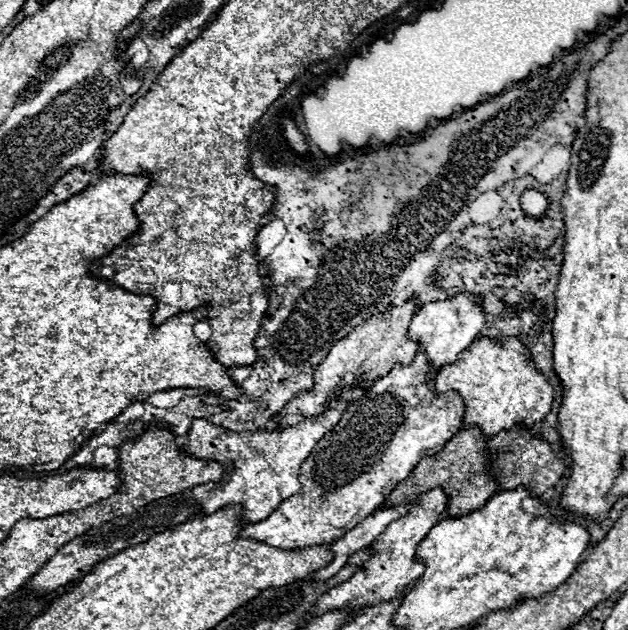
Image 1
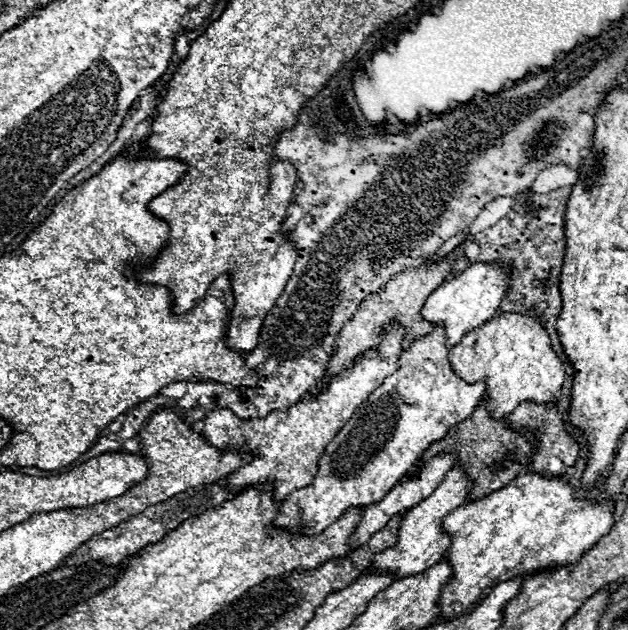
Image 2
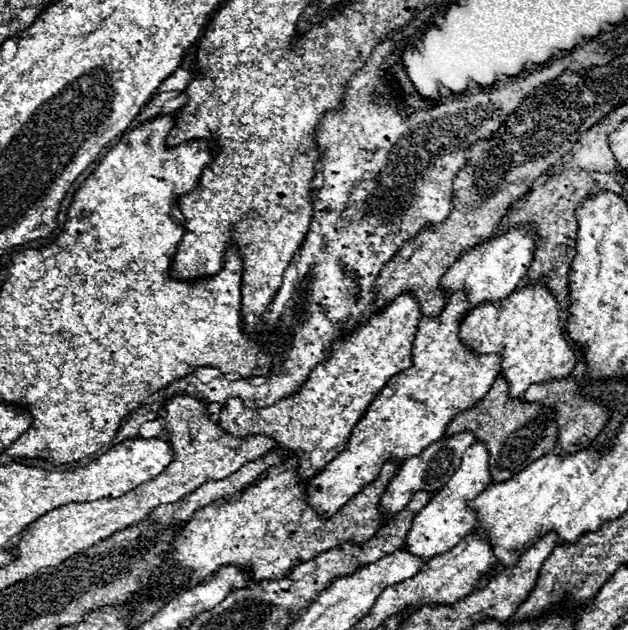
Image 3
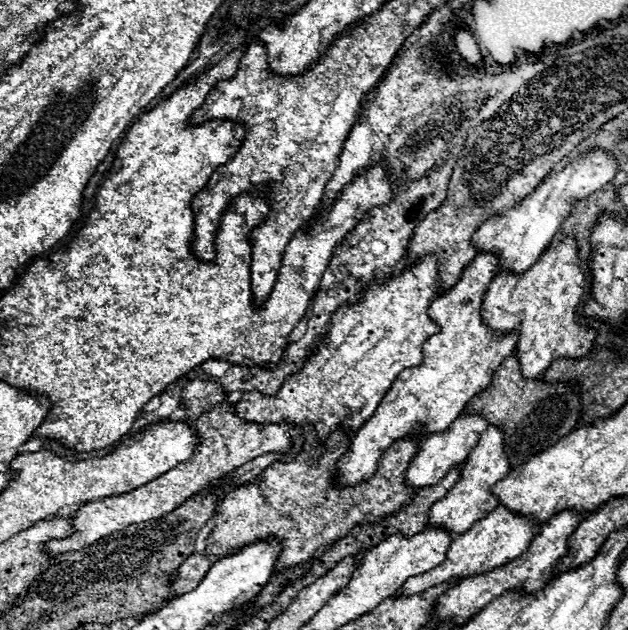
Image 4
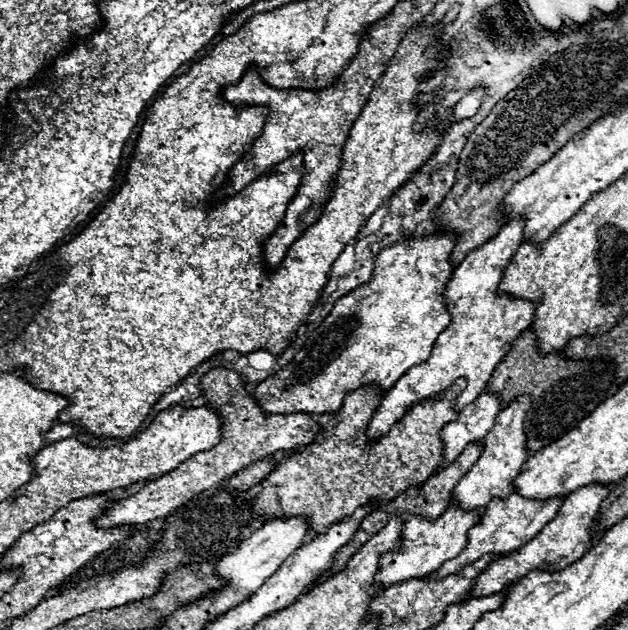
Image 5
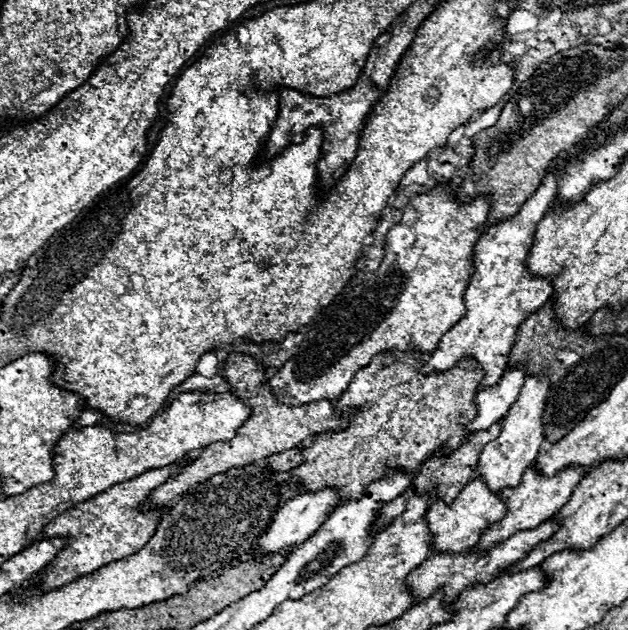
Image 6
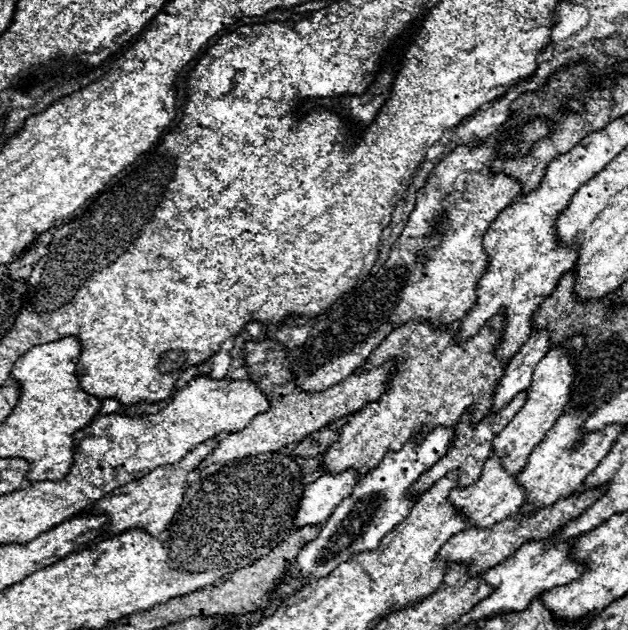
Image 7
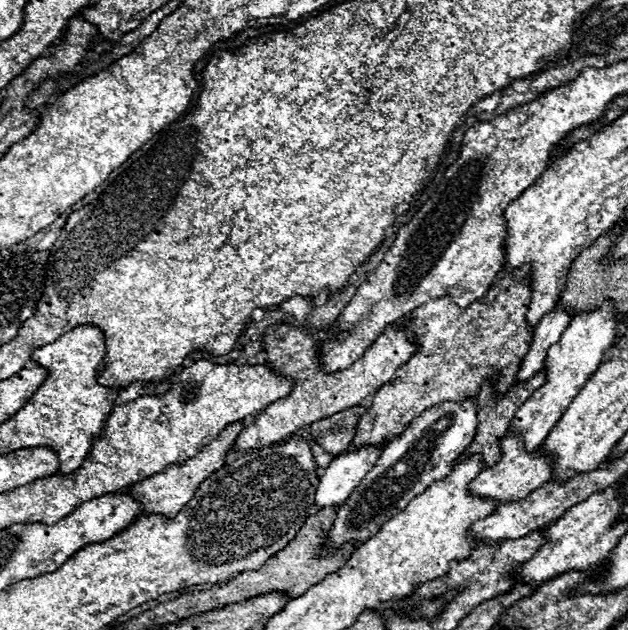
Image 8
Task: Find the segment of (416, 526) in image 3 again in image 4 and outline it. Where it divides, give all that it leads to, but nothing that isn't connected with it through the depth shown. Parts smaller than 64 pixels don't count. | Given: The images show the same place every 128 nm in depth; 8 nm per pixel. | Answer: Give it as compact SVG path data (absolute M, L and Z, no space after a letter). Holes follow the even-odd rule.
M488 426L488 430L484 432L484 438L480 438L476 450L472 450L472 454L468 454L460 480L452 486L452 490L448 490L448 494L444 498L440 498L438 502L432 504L426 526L438 528L438 530L448 530L450 534L464 534L466 530L472 528L474 522L482 520L488 512L492 512L498 506L498 502L490 494L490 490L498 480L506 478L508 472L510 472L510 466L508 466L504 448L502 448L502 430L498 430L496 426Z

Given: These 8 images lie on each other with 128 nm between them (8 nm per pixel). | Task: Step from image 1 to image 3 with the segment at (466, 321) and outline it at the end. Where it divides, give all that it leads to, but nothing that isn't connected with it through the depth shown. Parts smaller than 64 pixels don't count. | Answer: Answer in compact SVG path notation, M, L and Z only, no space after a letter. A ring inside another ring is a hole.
M514 228L514 230L510 230L508 234L504 234L504 236L500 236L500 238L490 238L490 240L484 240L482 244L478 244L476 248L472 248L470 252L466 252L446 274L444 274L444 278L440 280L440 288L442 288L442 292L444 294L448 294L448 298L452 296L452 294L456 294L456 292L464 292L466 296L468 296L468 310L466 310L466 314L470 312L470 310L474 310L476 306L480 306L480 302L500 302L500 298L506 298L508 294L512 294L512 290L516 290L516 286L518 286L518 282L526 276L526 270L528 270L528 266L530 266L530 262L532 262L532 254L534 254L534 234L532 232L528 232L528 230L518 230L518 228Z

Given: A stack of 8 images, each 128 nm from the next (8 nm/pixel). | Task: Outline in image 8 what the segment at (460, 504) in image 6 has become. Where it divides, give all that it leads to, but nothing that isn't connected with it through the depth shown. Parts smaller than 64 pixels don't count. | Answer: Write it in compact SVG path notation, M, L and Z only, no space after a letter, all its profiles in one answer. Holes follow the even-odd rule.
M506 434L500 442L500 450L502 450L502 456L500 460L488 468L488 470L482 470L470 484L468 484L468 494L472 496L478 496L478 498L492 498L500 504L504 502L518 502L518 500L524 500L532 490L540 488L550 476L550 462L546 458L540 456L540 450L536 450L534 454L526 454L520 440Z

